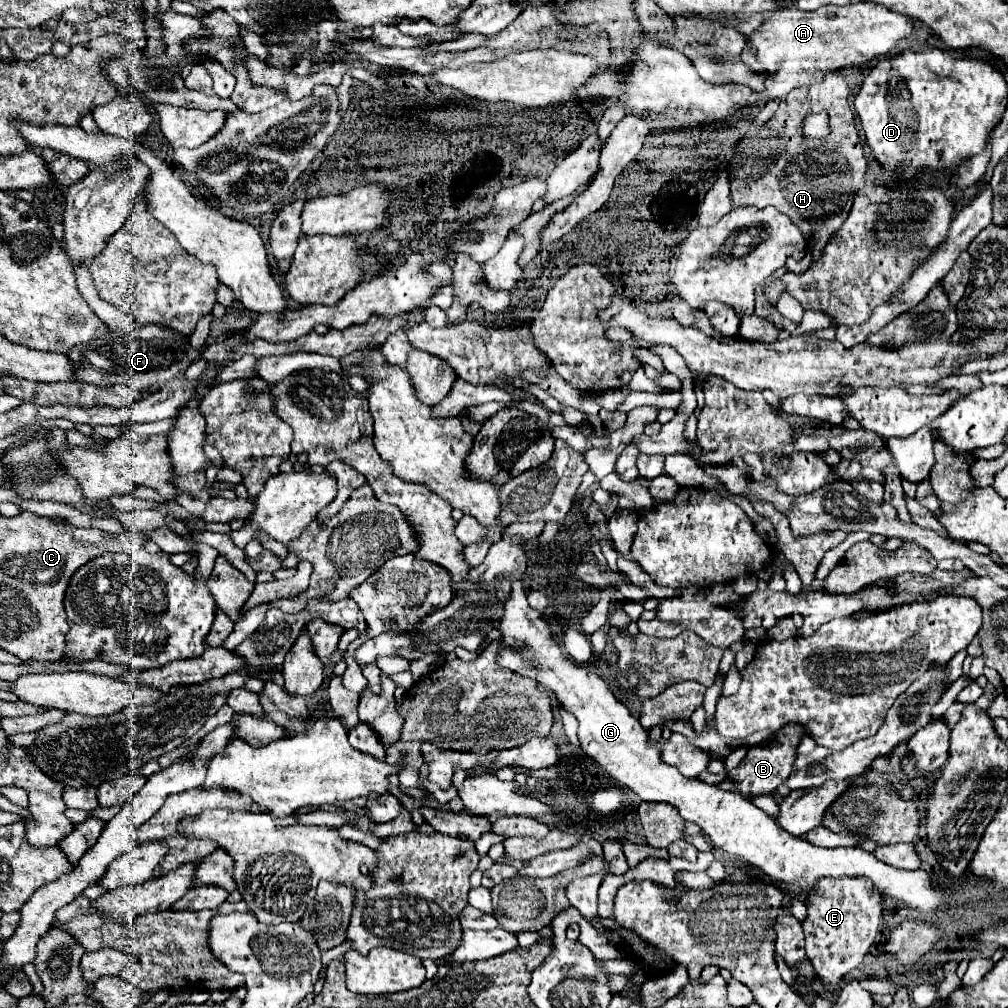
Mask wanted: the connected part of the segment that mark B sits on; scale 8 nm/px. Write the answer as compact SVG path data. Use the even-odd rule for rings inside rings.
M785 726L779 730L779 736L763 746L753 746L749 748L747 756L741 760L741 764L733 770L727 772L727 780L719 784L723 790L733 790L739 792L741 796L763 796L763 794L773 794L773 790L785 782L785 778L793 772L793 762L797 754L797 744L803 738L803 730L799 726Z

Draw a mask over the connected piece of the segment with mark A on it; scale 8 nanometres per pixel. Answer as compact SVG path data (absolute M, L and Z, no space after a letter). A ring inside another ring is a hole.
M855 2L849 6L821 6L819 10L813 10L813 12L801 12L797 8L783 8L783 10L771 12L765 16L763 24L749 38L755 48L755 54L749 50L743 52L743 62L749 66L749 70L753 74L765 74L769 84L765 82L763 92L753 92L753 96L747 100L745 106L767 104L773 98L781 98L781 96L789 94L793 88L813 84L815 76L843 70L849 66L859 68L877 56L895 54L897 52L895 44L899 40L907 38L911 34L911 30L913 30L911 18L907 18L903 14L895 14L889 8L885 8L881 4L871 4L871 2Z

